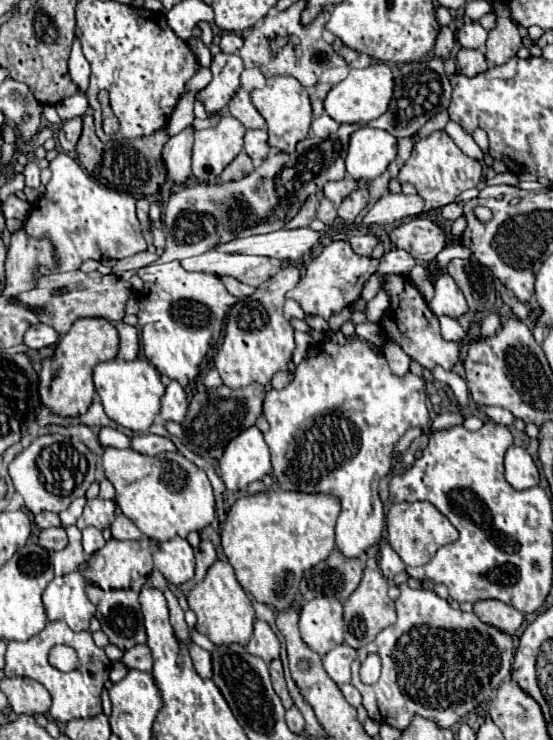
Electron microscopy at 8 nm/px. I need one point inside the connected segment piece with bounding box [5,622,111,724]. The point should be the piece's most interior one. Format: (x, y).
(77, 694)

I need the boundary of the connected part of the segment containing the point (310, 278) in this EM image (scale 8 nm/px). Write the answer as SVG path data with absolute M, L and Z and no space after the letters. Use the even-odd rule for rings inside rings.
M331 240L307 266L305 276L301 278L299 286L293 288L287 298L293 298L299 302L303 312L307 316L319 316L326 320L331 314L339 314L343 308L351 304L351 300L357 300L361 296L363 284L369 280L369 276L377 270L377 260L369 256L357 256L347 240Z

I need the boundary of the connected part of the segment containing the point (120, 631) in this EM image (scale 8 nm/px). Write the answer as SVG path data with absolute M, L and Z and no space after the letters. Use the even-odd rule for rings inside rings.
M91 582L85 586L87 598L97 608L97 620L109 642L123 652L147 642L139 594L135 590L103 590Z

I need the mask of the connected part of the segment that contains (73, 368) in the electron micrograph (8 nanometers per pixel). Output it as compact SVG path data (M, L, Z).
M79 318L71 326L71 330L59 340L55 354L51 356L49 366L49 384L39 388L41 400L59 416L79 416L85 414L91 406L95 386L93 386L93 368L99 362L113 360L119 352L119 336L117 328L105 318Z

